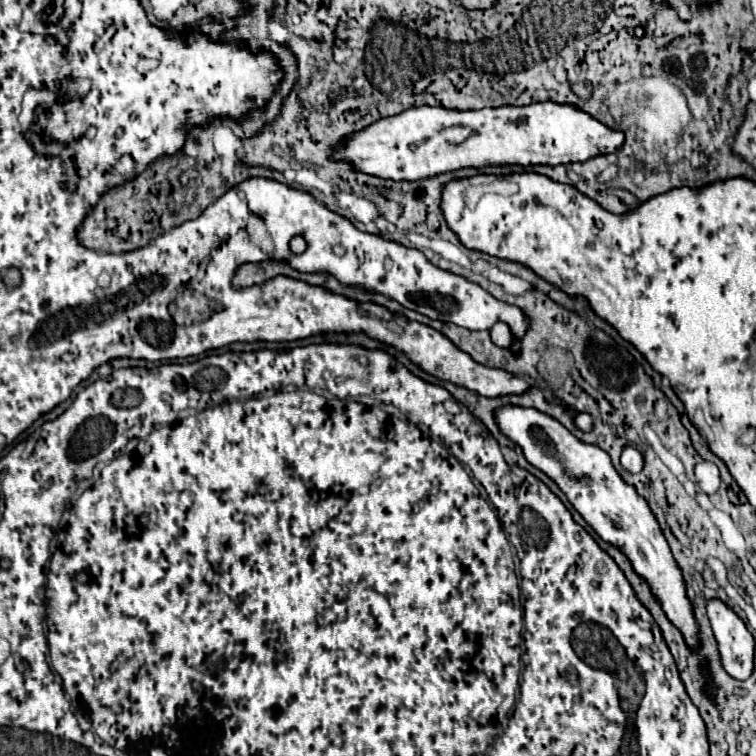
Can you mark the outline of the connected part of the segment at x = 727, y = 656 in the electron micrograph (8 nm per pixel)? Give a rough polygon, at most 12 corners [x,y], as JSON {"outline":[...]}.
{"outline":[[718,599],[708,603],[726,673],[748,679],[754,637]]}

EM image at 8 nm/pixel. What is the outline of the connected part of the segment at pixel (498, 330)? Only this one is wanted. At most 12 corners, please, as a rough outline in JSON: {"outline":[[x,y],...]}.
{"outline":[[498,321],[490,329],[492,343],[510,347],[512,335],[506,323]]}

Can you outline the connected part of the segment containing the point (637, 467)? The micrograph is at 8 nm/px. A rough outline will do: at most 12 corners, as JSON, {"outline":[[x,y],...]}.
{"outline":[[626,445],[620,463],[626,471],[640,473],[644,457]]}

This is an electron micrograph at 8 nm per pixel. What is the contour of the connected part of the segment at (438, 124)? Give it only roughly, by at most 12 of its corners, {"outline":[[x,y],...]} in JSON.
{"outline":[[552,101],[412,107],[334,153],[418,181],[464,167],[560,165],[624,133]]}

